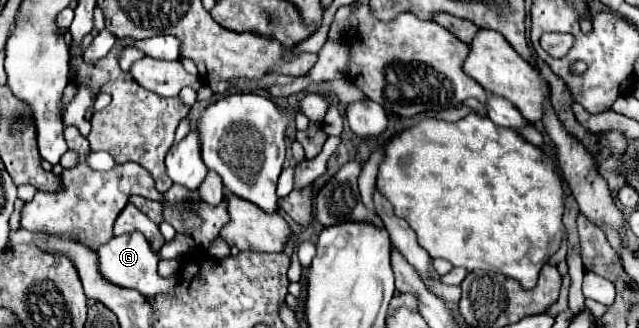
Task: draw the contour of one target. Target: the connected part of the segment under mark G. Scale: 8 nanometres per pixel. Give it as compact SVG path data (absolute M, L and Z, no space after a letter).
M130 232L122 236L114 236L108 244L100 246L98 250L98 260L100 260L100 272L104 274L106 280L110 280L116 286L122 288L134 288L144 296L156 296L156 294L172 294L174 286L178 282L176 276L172 278L160 278L158 276L158 262L160 254L150 248L148 240L140 232Z

